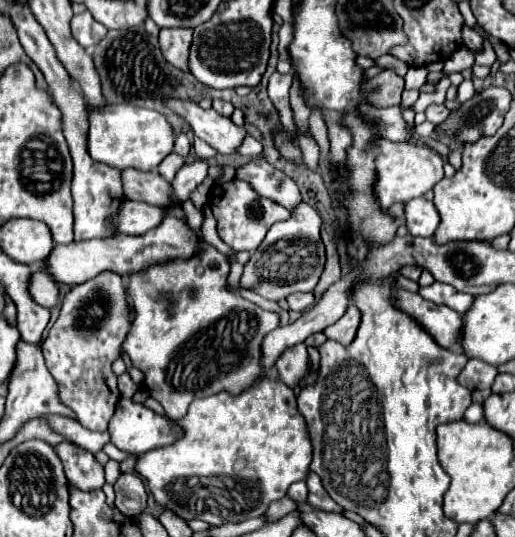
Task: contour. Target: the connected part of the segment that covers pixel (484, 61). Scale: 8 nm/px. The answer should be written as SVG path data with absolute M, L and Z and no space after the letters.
M485 40L483 45L484 45L483 53L475 55L475 64L492 66L497 58L496 54L488 40Z

